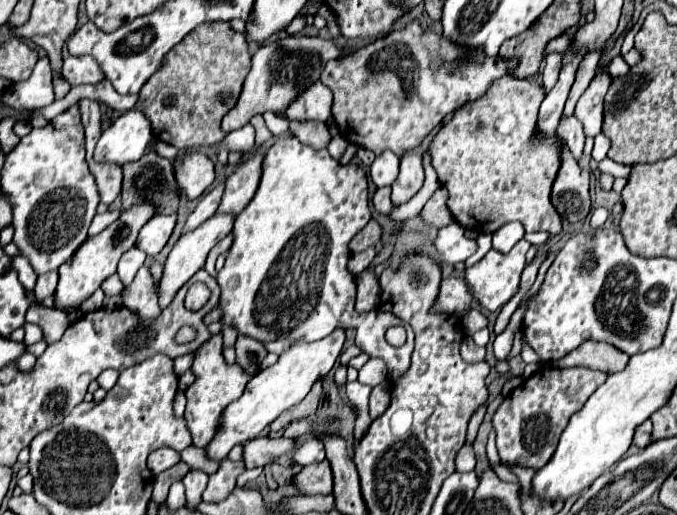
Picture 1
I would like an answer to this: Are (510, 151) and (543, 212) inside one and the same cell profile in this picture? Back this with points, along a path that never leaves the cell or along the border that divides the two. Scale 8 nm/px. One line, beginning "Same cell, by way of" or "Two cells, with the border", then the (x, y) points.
Same cell, by way of (515, 168), (533, 201)

